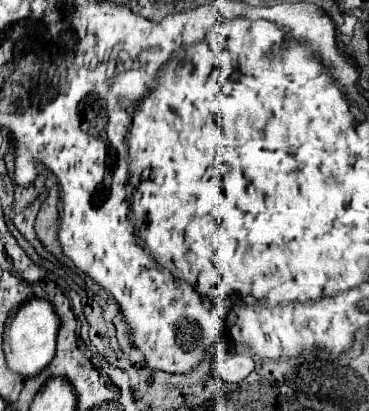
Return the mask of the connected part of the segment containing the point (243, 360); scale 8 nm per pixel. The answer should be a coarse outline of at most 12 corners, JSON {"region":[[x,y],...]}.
{"region":[[249,355],[215,357],[211,371],[241,383],[255,367]]}

